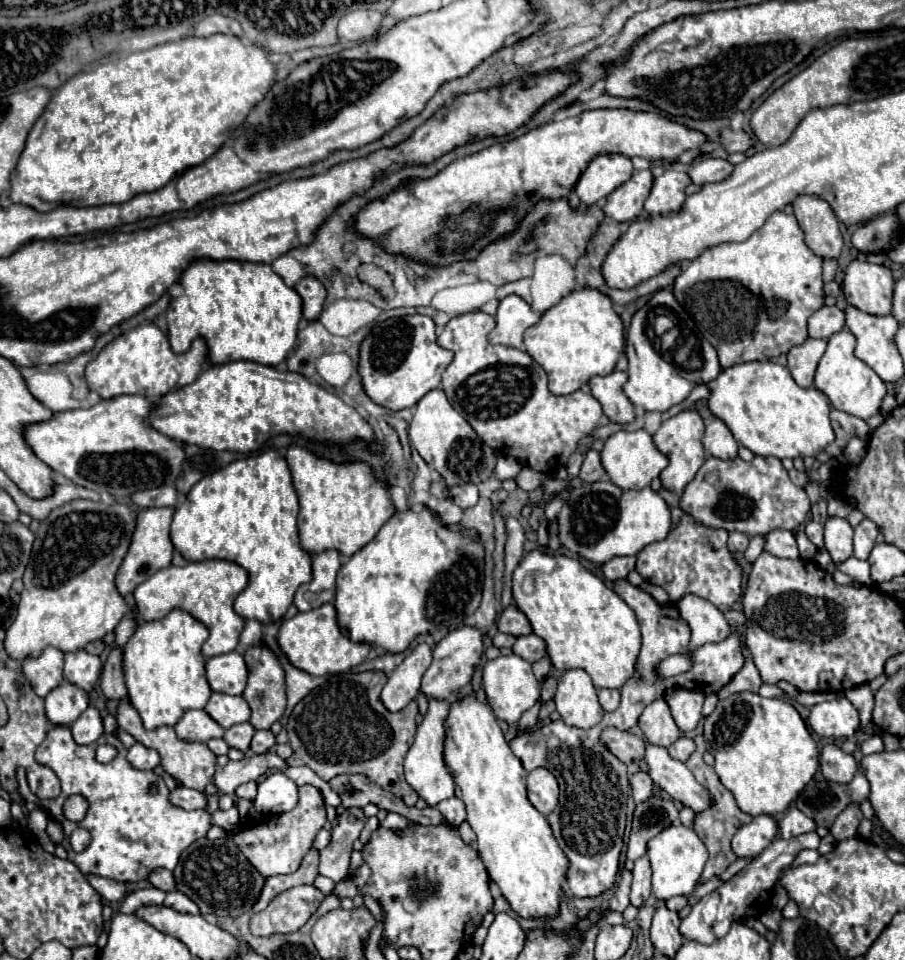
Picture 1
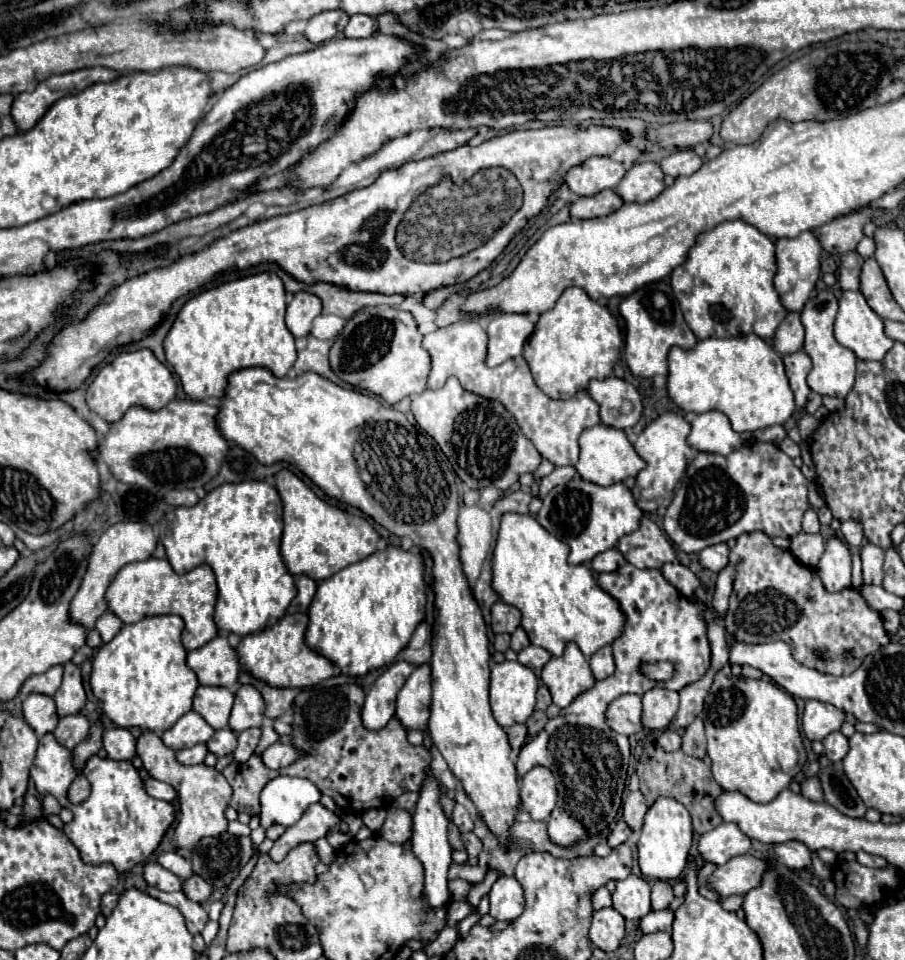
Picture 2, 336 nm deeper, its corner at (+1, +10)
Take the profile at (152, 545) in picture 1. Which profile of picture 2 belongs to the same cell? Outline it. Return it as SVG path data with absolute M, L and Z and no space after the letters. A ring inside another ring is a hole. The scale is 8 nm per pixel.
M120 521L120 523L112 525L108 531L104 531L100 535L98 543L94 543L94 547L92 547L92 555L88 559L88 571L82 579L78 593L72 599L72 605L70 605L72 621L84 625L86 629L94 629L96 619L106 611L106 589L108 589L110 581L114 579L114 575L132 561L150 559L156 549L156 543L158 543L158 537L156 537L152 525L146 521Z

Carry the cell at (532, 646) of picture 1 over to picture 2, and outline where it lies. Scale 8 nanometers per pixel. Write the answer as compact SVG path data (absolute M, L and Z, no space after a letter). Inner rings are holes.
M518 627L518 629L512 633L512 649L518 653L518 651L522 651L526 645L530 645L528 635L526 635L526 631L524 631L522 627Z

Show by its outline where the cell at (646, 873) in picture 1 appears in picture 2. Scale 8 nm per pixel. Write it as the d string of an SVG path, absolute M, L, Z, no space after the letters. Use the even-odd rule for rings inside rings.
M630 875L616 883L616 891L612 895L614 909L624 919L642 919L650 909L650 885L636 875Z

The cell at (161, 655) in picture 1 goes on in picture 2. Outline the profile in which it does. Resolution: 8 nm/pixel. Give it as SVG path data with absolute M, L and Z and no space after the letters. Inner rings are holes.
M178 615L144 617L138 623L124 625L110 643L98 649L92 665L90 687L102 701L106 717L118 727L166 731L184 713L192 711L198 677L186 665L188 653L182 645L182 631L184 621Z

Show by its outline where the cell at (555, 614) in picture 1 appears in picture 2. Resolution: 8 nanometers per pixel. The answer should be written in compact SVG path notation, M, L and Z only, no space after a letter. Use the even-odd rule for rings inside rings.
M506 513L500 523L494 557L492 557L492 587L500 599L508 605L514 605L522 613L522 627L526 629L534 645L544 647L552 655L560 657L568 643L576 643L586 659L590 659L598 649L612 645L624 633L626 615L620 603L606 593L594 579L592 571L586 565L568 565L570 547L550 535L534 517Z

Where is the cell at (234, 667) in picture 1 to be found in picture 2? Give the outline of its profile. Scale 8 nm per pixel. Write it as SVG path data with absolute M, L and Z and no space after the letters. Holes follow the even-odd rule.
M216 637L204 647L188 653L188 667L198 675L200 685L232 687L238 683L240 659L226 637Z

